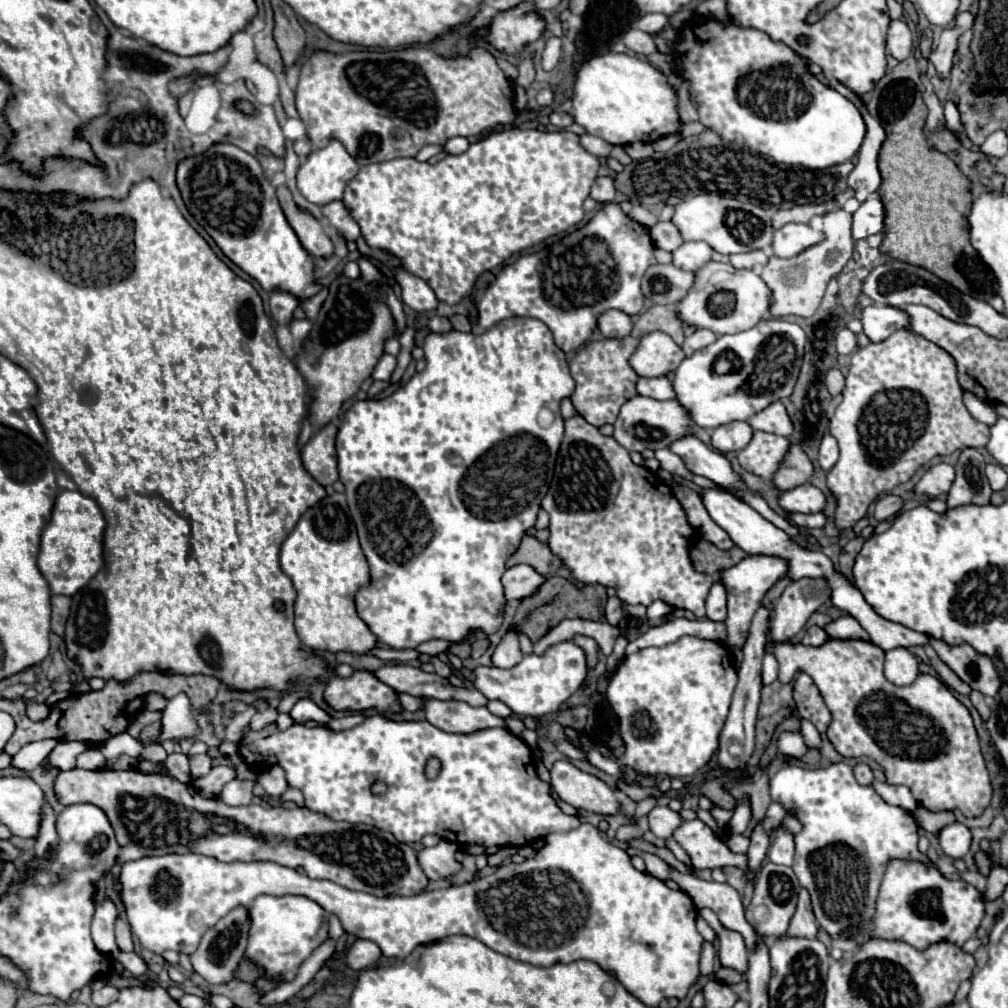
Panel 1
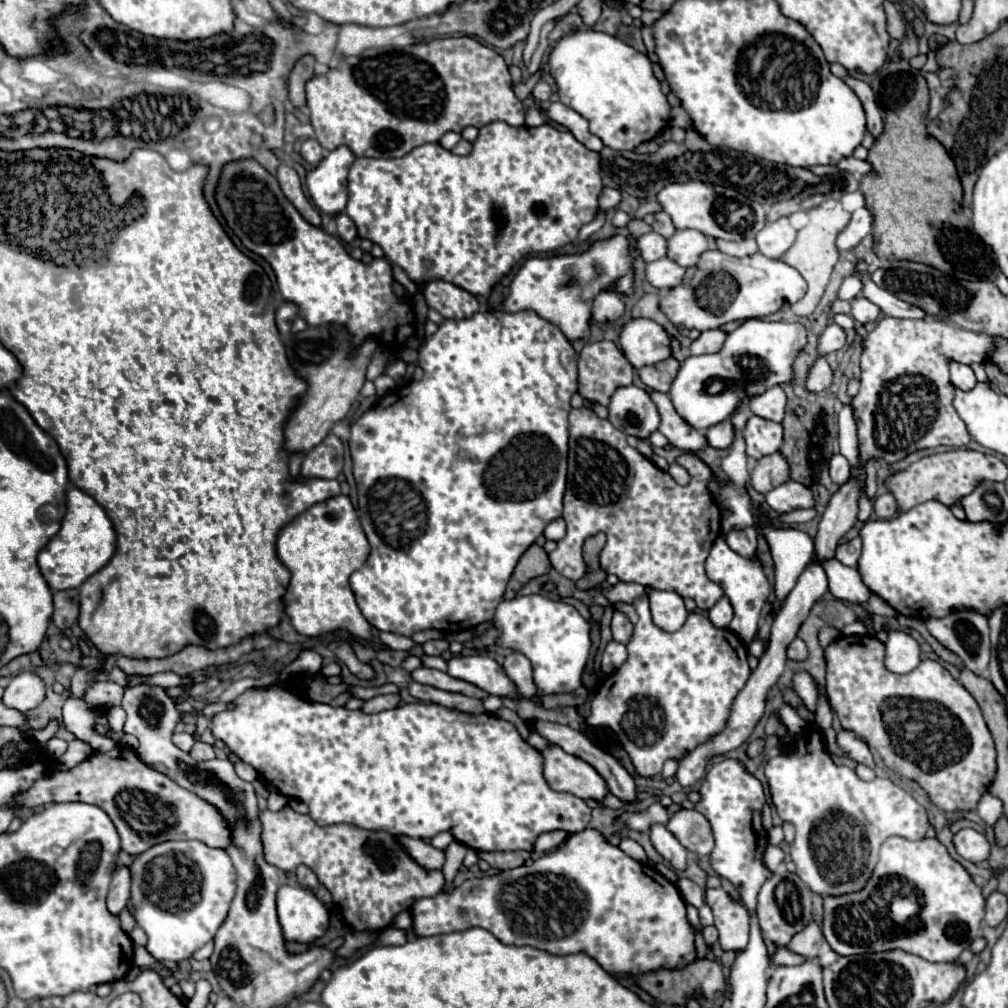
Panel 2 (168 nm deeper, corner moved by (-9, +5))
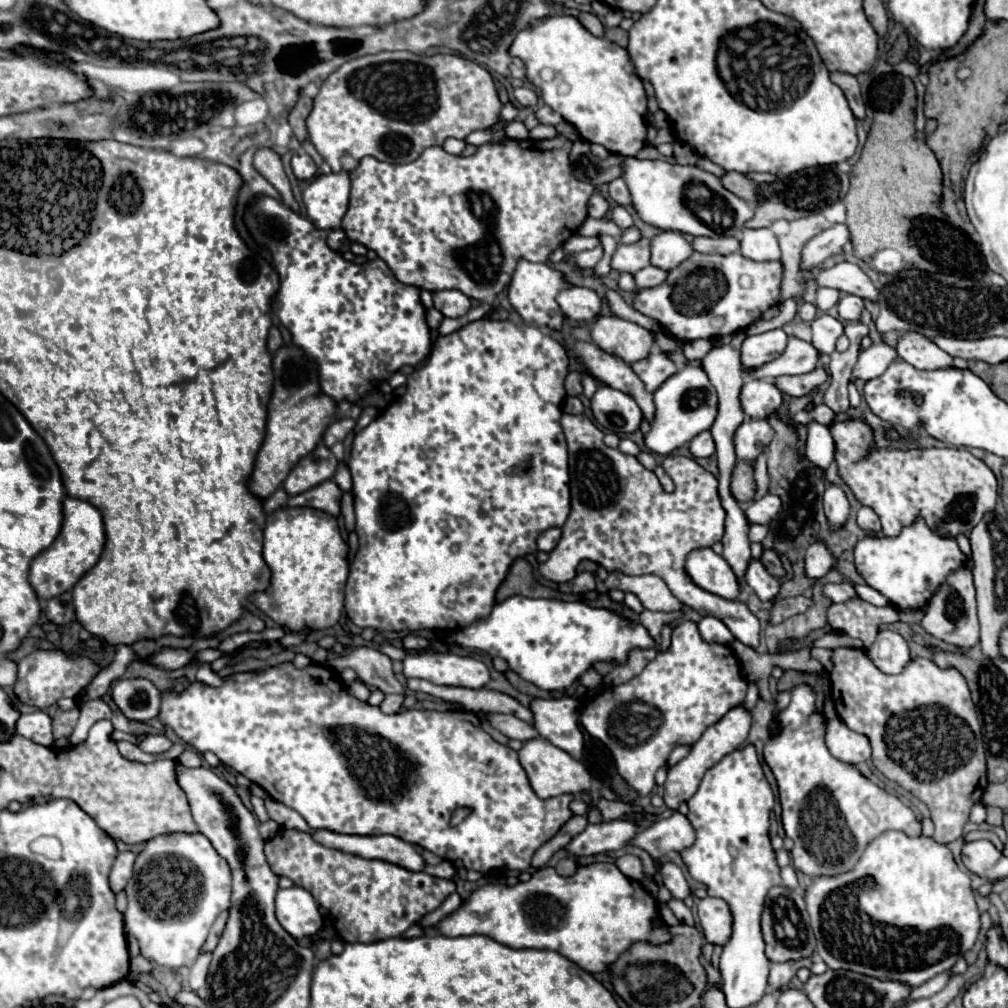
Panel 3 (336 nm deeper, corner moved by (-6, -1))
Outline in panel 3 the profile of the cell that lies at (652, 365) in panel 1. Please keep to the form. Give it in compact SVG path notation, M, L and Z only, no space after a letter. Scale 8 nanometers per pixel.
M598 316L590 324L590 334L596 346L620 356L626 364L642 360L654 346L652 332L616 316Z

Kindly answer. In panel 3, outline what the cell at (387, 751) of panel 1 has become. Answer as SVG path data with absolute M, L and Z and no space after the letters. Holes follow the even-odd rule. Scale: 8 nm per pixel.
M284 662L284 664L278 664L278 666L266 668L262 672L238 672L238 674L230 674L230 676L222 678L222 684L218 688L206 686L206 684L194 680L182 692L162 692L162 704L160 704L158 720L164 726L172 728L182 742L190 744L192 748L196 748L202 754L214 752L220 758L220 762L224 762L226 766L244 774L254 784L262 786L270 794L270 798L286 804L288 808L302 814L302 818L314 830L326 828L326 830L340 832L340 834L360 834L360 836L392 834L392 836L398 836L398 838L402 838L410 844L418 844L418 846L430 850L432 854L440 856L442 860L448 860L448 862L462 860L468 870L476 870L476 872L482 872L482 874L488 874L492 870L518 870L518 872L528 870L534 852L544 842L548 842L562 828L564 822L568 822L572 818L570 802L574 800L574 796L556 796L556 798L548 798L548 800L538 798L534 794L530 782L528 782L524 768L518 762L518 754L514 750L510 750L508 746L494 742L482 730L482 722L474 712L468 712L468 710L446 710L446 712L404 710L404 712L388 716L378 706L370 706L370 704L354 698L346 690L346 684L342 682L340 674L334 672L328 666L322 666L322 664L310 664L306 668L296 668L292 662ZM376 736L384 738L388 744L376 744ZM460 806L470 806L472 814L464 822L460 822L458 826L450 826L450 816Z

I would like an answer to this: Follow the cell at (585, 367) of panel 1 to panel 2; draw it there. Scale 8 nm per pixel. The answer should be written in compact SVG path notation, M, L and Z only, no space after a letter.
M609 340L585 344L581 354L579 354L579 394L589 400L591 404L603 404L607 406L613 392L621 386L631 386L633 384L633 366L623 354L623 350Z

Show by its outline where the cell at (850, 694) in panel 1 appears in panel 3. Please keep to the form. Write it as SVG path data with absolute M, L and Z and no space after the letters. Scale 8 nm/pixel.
M836 648L834 650L834 656L832 656L832 662L834 662L834 670L830 672L830 682L832 682L832 700L834 700L834 706L836 706L836 712L838 716L854 730L854 732L860 732L864 736L868 736L870 744L872 744L872 762L874 766L888 778L888 780L894 780L898 782L898 786L902 786L904 790L908 790L910 794L914 794L920 802L924 802L930 810L930 818L934 822L934 840L940 842L940 844L948 844L948 842L954 842L962 836L962 828L964 824L968 822L968 814L970 814L970 808L974 806L974 802L978 802L986 790L986 756L984 756L984 742L982 742L982 732L980 732L980 724L978 724L978 718L976 718L976 710L974 710L974 704L970 700L970 690L966 686L966 680L964 676L956 670L956 668L940 668L936 666L930 658L912 658L908 662L908 666L900 672L900 674L884 674L880 672L872 660L868 660L866 652L864 650L858 650L858 648Z

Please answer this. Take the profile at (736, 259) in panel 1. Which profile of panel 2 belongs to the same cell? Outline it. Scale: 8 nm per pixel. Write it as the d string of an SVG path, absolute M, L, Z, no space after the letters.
M717 240L717 246L721 252L737 256L737 258L745 258L751 254L757 254L757 242L755 240L743 240L743 242L727 242L727 240Z

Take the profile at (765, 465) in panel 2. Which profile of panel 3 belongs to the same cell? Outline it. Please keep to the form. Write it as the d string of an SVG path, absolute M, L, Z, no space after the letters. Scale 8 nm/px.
M738 462L732 470L732 478L730 478L730 492L732 496L740 502L746 504L752 500L756 490L754 478L752 478L752 466L748 462Z

